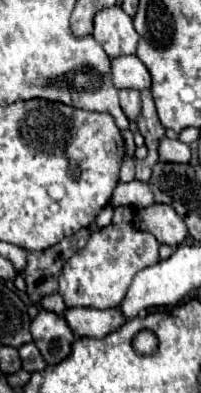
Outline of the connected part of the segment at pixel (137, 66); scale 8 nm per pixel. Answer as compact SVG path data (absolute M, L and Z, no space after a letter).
M119 56L111 58L113 66L113 84L115 88L151 88L151 74L137 56Z

